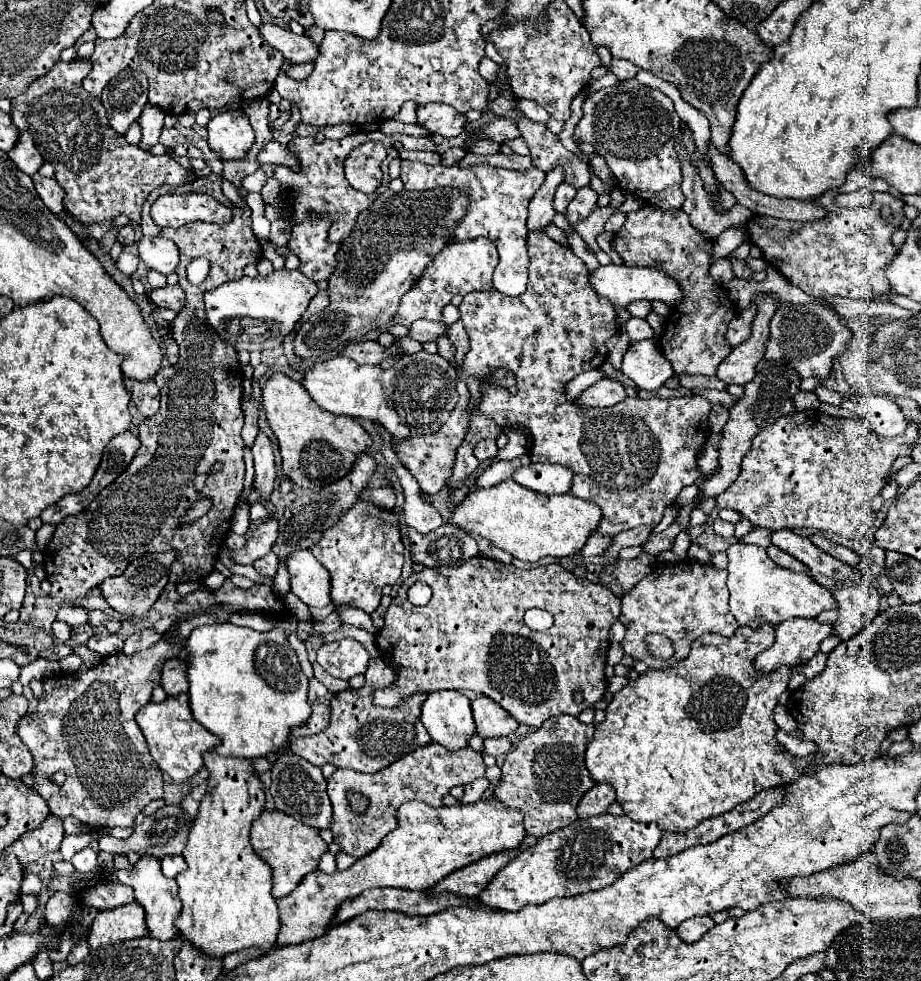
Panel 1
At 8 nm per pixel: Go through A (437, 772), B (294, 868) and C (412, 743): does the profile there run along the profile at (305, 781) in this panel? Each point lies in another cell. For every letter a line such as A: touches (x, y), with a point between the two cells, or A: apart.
A: touches (330, 803)
B: touches (297, 819)
C: touches (305, 759)

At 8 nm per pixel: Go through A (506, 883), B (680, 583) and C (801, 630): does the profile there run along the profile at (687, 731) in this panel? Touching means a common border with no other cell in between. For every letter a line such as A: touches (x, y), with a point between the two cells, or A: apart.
A: touches (644, 822)
B: touches (703, 634)
C: touches (764, 650)

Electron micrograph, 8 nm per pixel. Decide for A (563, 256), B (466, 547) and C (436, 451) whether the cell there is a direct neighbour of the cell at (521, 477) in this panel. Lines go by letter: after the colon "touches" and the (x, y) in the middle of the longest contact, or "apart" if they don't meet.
A: touches (561, 466)
B: apart
C: apart

